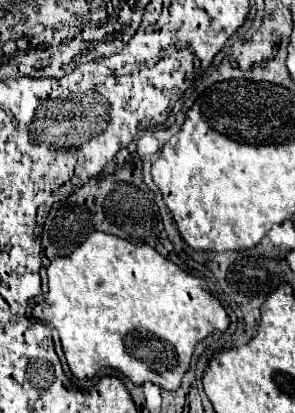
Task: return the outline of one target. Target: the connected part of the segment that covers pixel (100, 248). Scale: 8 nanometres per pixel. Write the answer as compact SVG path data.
M95 231L87 237L87 241L83 245L79 245L71 255L67 257L55 257L49 267L47 267L47 279L49 279L49 293L47 293L47 299L37 305L32 310L31 317L37 321L47 321L51 323L57 331L59 331L59 337L61 337L61 345L63 345L63 351L65 351L65 357L67 357L67 363L69 363L69 369L71 373L77 377L77 379L91 379L99 369L105 369L105 367L113 367L121 373L125 373L135 385L143 385L147 381L159 385L161 389L165 391L175 391L179 389L179 383L181 383L181 377L185 375L185 371L189 369L189 363L191 363L191 355L193 355L193 349L195 345L205 339L207 335L215 333L215 331L225 331L229 327L229 315L225 313L225 309L219 305L219 301L209 293L207 285L203 279L199 277L193 277L189 273L185 273L181 267L177 267L175 263L163 259L153 247L149 245L135 245L131 241L125 241L125 239L119 239L115 235L107 235L107 233L101 233L101 231Z

